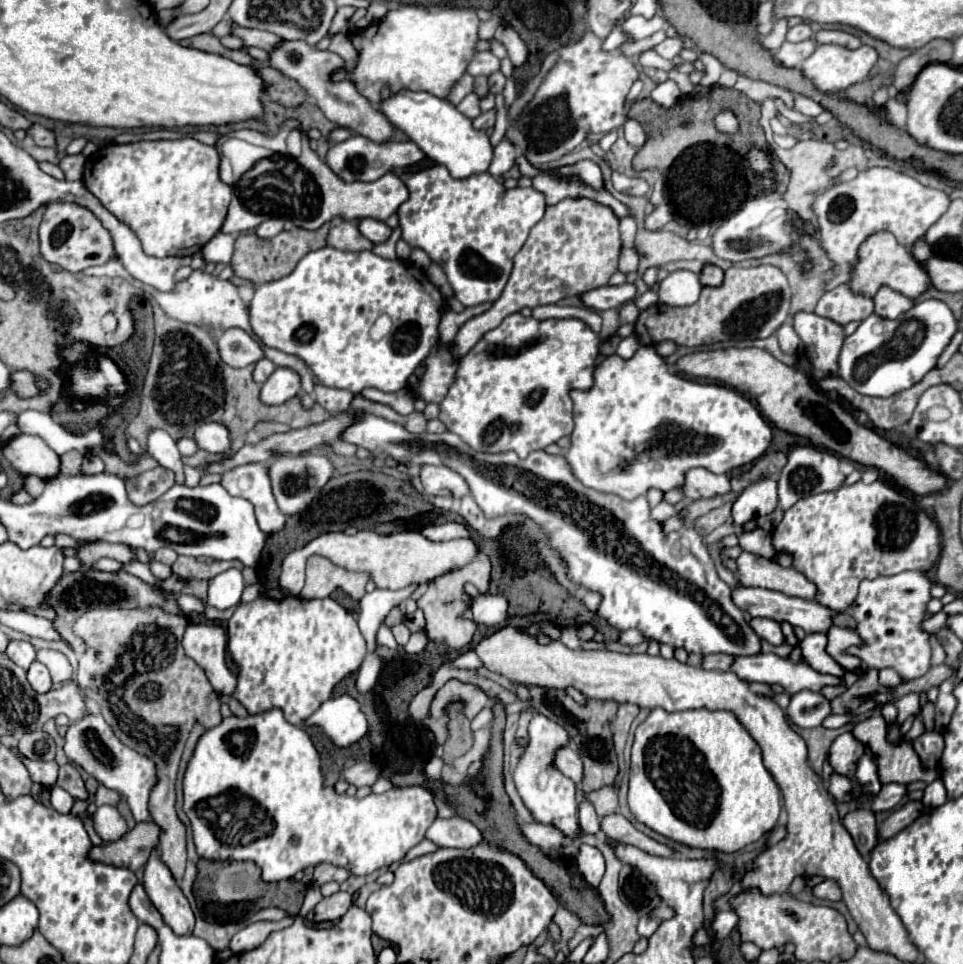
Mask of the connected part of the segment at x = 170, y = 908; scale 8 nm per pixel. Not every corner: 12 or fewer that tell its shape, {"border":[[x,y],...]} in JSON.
{"border":[[152,851],[144,889],[176,935],[194,929],[194,913],[168,867]]}

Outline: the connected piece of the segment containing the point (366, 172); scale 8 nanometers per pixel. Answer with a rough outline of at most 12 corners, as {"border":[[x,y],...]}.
{"border":[[412,141],[336,143],[326,165],[346,183],[374,181],[424,153]]}

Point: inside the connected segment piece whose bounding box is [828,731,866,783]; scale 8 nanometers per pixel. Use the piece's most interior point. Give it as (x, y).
(844, 751)

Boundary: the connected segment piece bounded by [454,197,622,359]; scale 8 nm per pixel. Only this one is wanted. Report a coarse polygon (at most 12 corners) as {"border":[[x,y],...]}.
{"border":[[586,197],[550,205],[502,297],[460,327],[462,359],[524,307],[606,285],[620,219]]}

